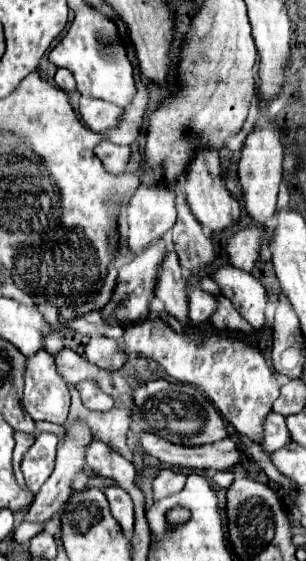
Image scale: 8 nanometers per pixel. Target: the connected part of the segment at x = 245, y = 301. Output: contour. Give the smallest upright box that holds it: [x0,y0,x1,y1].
[210,264,266,330]

